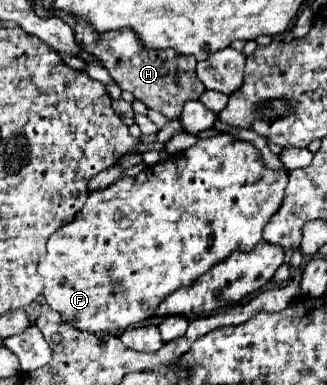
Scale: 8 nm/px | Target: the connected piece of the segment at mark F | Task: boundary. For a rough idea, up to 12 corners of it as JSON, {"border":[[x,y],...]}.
{"border":[[231,135],[93,191],[45,301],[123,331],[251,251],[287,173]]}

